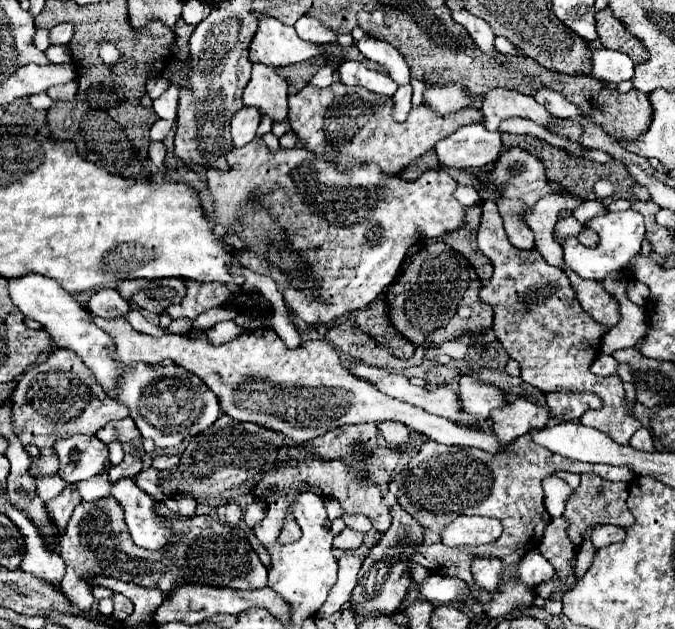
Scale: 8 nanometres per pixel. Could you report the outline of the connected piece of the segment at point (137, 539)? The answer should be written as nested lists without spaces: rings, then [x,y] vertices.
[[[121,478],[117,482],[107,484],[107,496],[113,496],[121,502],[125,510],[125,522],[129,526],[129,534],[137,546],[147,550],[159,550],[173,536],[173,528],[159,520],[155,510],[155,502],[131,478]]]

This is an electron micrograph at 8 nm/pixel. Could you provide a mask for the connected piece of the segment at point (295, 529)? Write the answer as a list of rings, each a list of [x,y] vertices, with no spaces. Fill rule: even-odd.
[[[285,512],[285,524],[281,528],[281,536],[277,540],[285,542],[295,542],[299,538],[299,526],[293,520],[293,512]]]

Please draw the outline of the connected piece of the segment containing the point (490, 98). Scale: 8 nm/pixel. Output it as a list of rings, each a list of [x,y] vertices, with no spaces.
[[[493,88],[493,92],[487,92],[483,96],[481,110],[487,118],[487,130],[497,130],[499,122],[511,116],[525,116],[541,126],[547,126],[551,122],[551,114],[541,104],[537,104],[533,96],[509,88]]]

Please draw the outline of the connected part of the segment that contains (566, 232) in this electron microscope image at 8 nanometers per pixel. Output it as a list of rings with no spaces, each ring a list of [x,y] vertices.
[[[567,216],[567,218],[561,218],[557,222],[557,226],[555,226],[553,232],[557,234],[557,240],[565,240],[565,238],[569,238],[573,234],[579,234],[581,228],[583,228],[583,224],[579,224],[573,216]]]

